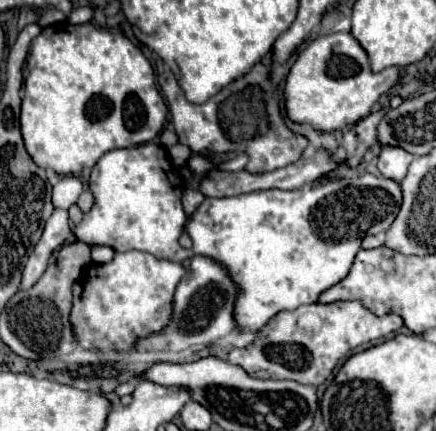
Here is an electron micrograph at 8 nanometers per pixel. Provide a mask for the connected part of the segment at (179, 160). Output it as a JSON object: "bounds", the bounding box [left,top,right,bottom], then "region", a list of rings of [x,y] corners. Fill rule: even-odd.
{"bounds":[169,143,191,167],"region":[[[177,143],[177,145],[169,147],[169,157],[171,157],[171,161],[173,161],[173,165],[175,165],[175,167],[181,167],[181,165],[185,165],[185,163],[189,161],[191,151],[189,151],[185,145]]]}

